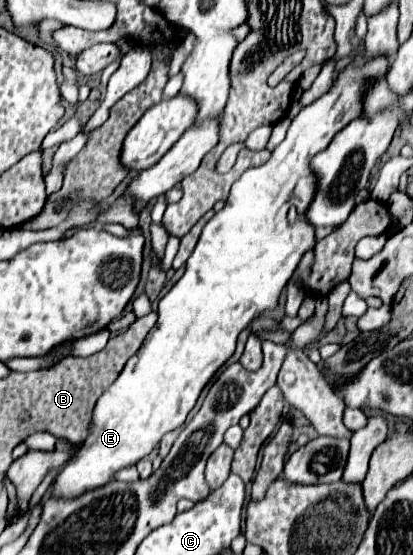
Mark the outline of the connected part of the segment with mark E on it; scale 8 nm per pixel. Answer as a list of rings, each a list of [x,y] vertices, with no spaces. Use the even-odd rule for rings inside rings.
[[[370,59],[364,69],[346,67],[340,71],[326,95],[298,111],[298,115],[292,119],[286,139],[272,151],[272,157],[260,167],[246,169],[232,185],[224,207],[204,225],[200,241],[186,261],[184,275],[158,303],[156,325],[146,335],[138,353],[128,359],[118,379],[98,399],[88,437],[82,445],[78,445],[68,463],[54,477],[52,497],[76,499],[86,491],[100,489],[102,485],[114,481],[114,475],[120,469],[132,467],[142,457],[152,453],[166,433],[184,425],[206,383],[232,357],[238,333],[250,325],[254,315],[258,317],[276,309],[282,289],[298,267],[302,253],[314,247],[314,229],[302,217],[294,225],[290,225],[286,219],[290,205],[296,205],[300,213],[304,213],[310,205],[314,195],[314,173],[310,171],[310,159],[320,153],[352,119],[362,115],[362,91],[366,89],[362,83],[366,83],[366,77],[374,79],[384,75],[388,65],[390,63],[384,59]]]

